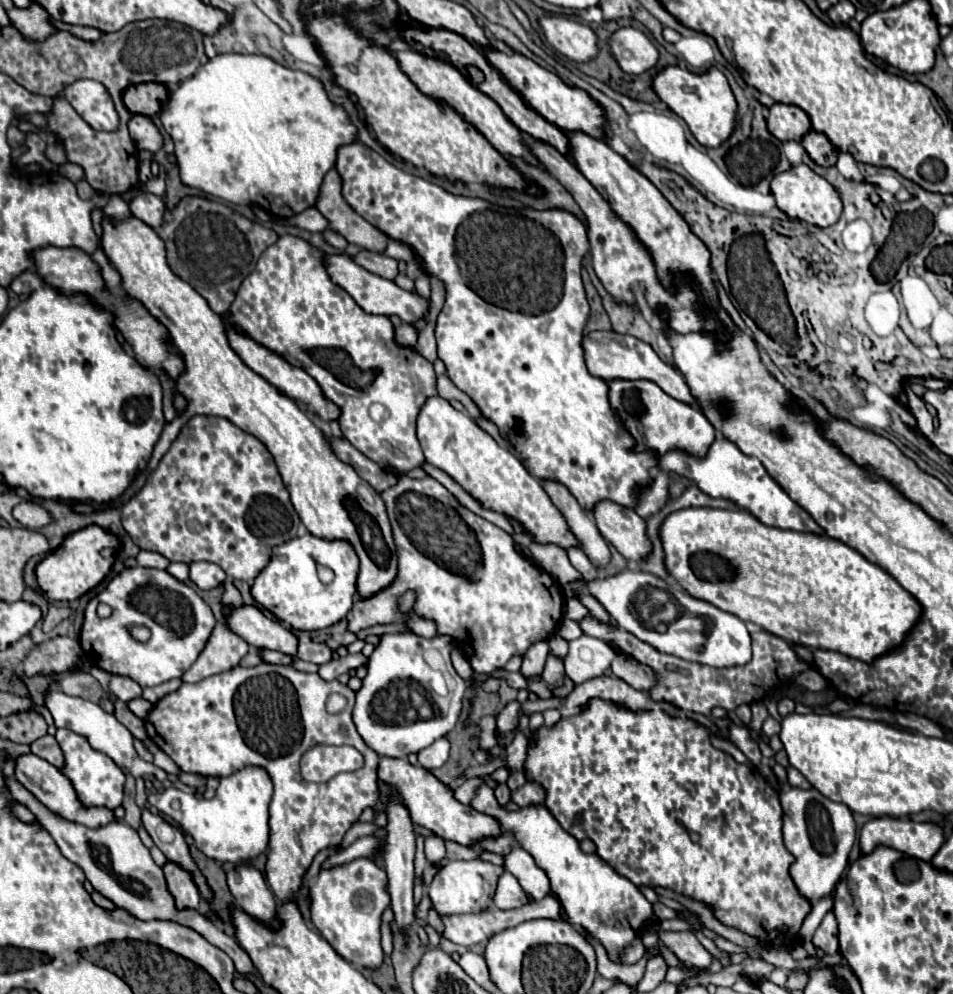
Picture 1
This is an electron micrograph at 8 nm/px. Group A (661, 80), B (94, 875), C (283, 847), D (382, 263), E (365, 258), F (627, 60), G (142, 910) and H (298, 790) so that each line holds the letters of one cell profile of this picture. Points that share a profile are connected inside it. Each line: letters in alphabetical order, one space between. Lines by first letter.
A
B G
C H
D E
F

